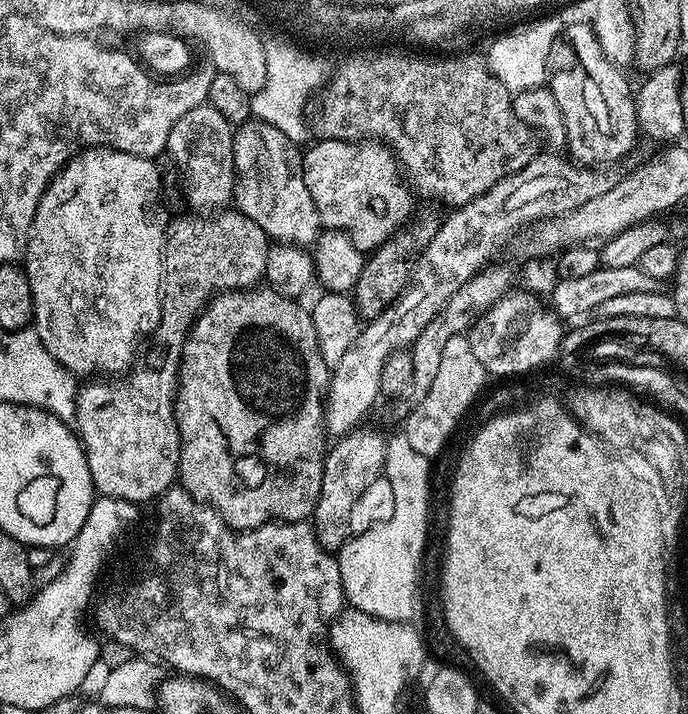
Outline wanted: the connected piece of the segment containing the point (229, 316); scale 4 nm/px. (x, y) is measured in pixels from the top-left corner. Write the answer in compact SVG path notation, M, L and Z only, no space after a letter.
M257 286L234 292L222 292L212 297L188 329L188 337L180 355L180 374L174 397L176 429L180 432L179 487L185 488L198 502L208 504L228 524L229 528L248 532L263 524L273 522L307 521L318 506L318 494L322 494L322 474L326 452L324 410L328 399L330 365L322 358L318 338L314 334L312 313L295 299L278 294L273 288Z

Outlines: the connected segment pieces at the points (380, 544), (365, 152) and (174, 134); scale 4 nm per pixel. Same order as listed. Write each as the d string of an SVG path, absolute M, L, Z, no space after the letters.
M403 434L389 435L387 442L383 479L388 480L392 491L392 513L381 524L349 536L339 550L338 559L345 601L355 611L370 614L376 620L403 624L411 621L416 612L416 583L420 580L420 559L428 540L430 460L412 449Z
M317 139L315 143L309 152L303 153L302 159L306 190L310 190L310 198L317 207L321 225L325 229L337 228L339 232L347 232L360 252L365 254L375 252L378 246L385 244L414 215L414 207L412 208L414 193L402 175L396 155L392 153L391 147L383 142Z
M207 102L182 114L182 118L174 122L174 128L170 130L166 156L176 163L177 170L186 180L184 192L189 199L189 206L192 207L189 209L193 213L208 214L233 203L236 190L233 135L233 125Z

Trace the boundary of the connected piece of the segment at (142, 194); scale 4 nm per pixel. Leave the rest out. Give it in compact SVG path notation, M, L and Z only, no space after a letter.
M89 146L76 153L51 180L48 188L38 202L38 210L32 219L28 231L28 245L24 247L22 267L28 275L30 294L34 298L32 324L38 338L42 338L42 346L60 365L77 378L92 378L97 374L124 374L133 367L132 359L136 356L136 343L143 336L151 337L160 325L160 297L164 283L164 238L166 235L166 219L160 209L160 172L156 169L155 159L126 154L122 150L114 150L107 146Z

